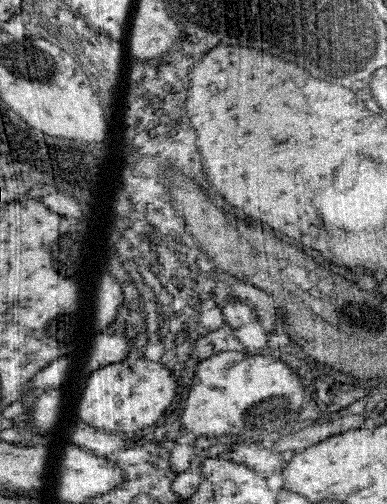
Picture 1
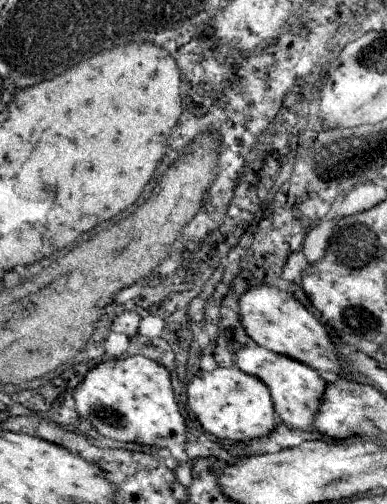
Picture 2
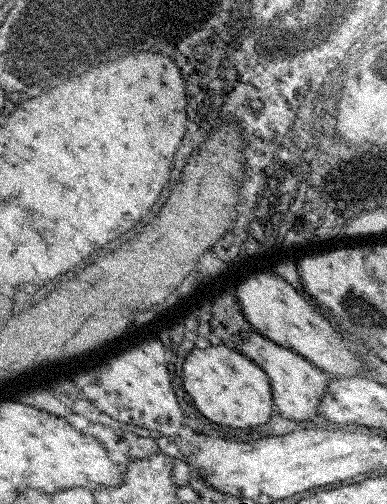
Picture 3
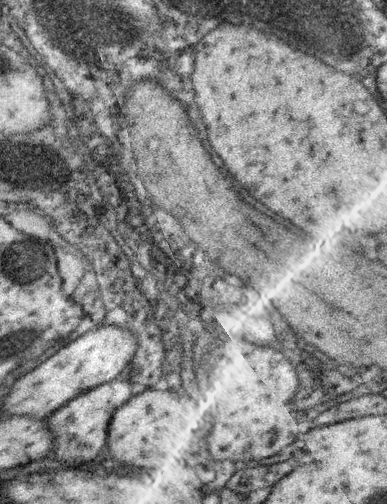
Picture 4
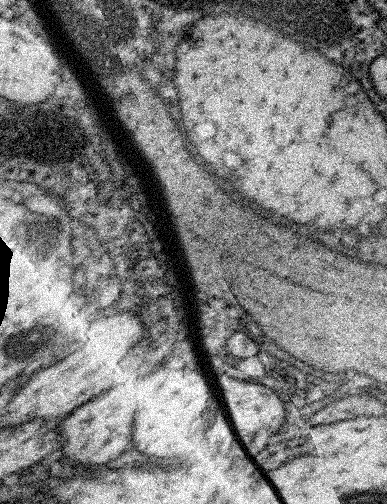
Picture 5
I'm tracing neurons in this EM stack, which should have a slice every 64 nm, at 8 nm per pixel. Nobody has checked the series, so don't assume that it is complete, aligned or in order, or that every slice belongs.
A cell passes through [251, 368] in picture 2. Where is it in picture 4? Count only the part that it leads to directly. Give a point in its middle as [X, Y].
[81, 429]

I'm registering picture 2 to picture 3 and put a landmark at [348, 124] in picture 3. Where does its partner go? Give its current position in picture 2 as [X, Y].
[341, 104]

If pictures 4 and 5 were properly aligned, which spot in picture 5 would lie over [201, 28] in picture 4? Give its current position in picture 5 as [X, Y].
[187, 24]

